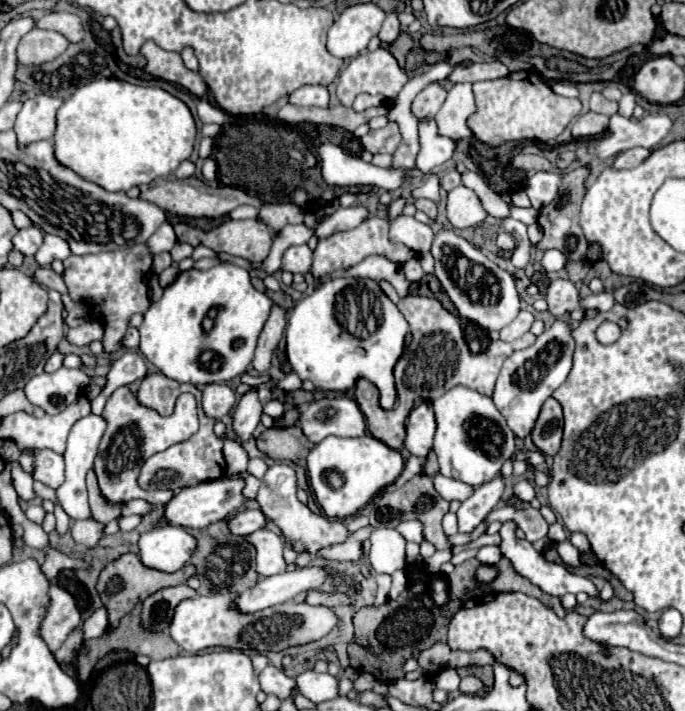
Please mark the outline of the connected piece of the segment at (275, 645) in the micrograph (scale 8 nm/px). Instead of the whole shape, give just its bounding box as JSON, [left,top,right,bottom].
[169,594,341,654]

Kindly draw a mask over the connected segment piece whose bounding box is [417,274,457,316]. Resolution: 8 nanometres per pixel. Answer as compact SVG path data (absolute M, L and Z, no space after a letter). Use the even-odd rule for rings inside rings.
M423 276L421 280L419 280L419 284L417 284L417 294L421 294L421 296L431 296L431 298L437 298L451 314L455 314L457 316L457 310L455 310L455 306L451 304L451 300L449 300L449 296L445 294L445 290L443 290L443 286L441 286L441 282L435 278L435 276Z

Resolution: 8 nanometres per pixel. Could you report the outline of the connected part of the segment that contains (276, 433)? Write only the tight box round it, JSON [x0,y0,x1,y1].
[257,426,313,466]

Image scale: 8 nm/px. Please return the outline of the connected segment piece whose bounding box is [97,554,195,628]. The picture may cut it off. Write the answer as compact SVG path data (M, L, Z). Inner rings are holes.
M125 554L121 556L119 560L113 560L107 564L107 568L101 572L99 576L99 582L97 582L97 592L101 594L101 600L109 612L109 620L111 620L111 626L117 628L119 620L129 614L137 602L145 600L147 596L163 590L163 588L169 588L169 586L177 586L177 584L185 584L191 576L195 576L195 566L193 564L187 564L183 566L181 570L173 572L173 574L167 574L167 572L159 572L155 568L147 568L143 566L143 562L135 556L135 554Z

